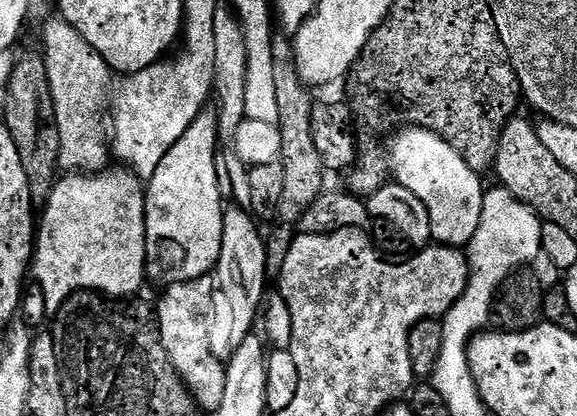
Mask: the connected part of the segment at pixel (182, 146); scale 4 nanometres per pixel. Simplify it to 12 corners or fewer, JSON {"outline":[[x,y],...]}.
{"outline":[[206,106],[146,184],[146,276],[217,267],[226,203]]}

